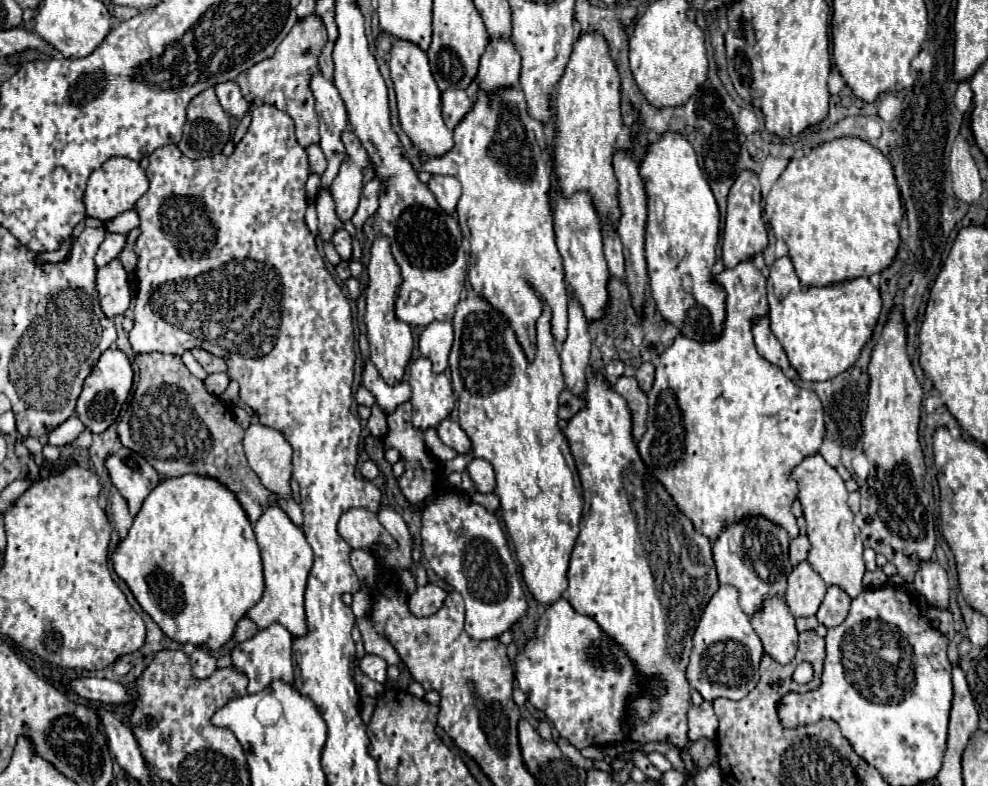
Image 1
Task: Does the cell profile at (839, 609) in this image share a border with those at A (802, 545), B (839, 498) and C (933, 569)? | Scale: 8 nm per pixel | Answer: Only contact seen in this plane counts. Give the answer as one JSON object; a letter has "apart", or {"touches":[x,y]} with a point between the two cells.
{"A":"apart","B":{"touches":[841,588]},"C":"apart"}

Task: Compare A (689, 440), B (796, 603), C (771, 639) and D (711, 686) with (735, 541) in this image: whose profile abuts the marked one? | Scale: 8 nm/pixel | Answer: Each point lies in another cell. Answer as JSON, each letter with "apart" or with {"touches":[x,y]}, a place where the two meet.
{"A":{"touches":[755,516]},"B":{"touches":[786,582]},"C":{"touches":[764,602]},"D":{"touches":[738,597]}}

